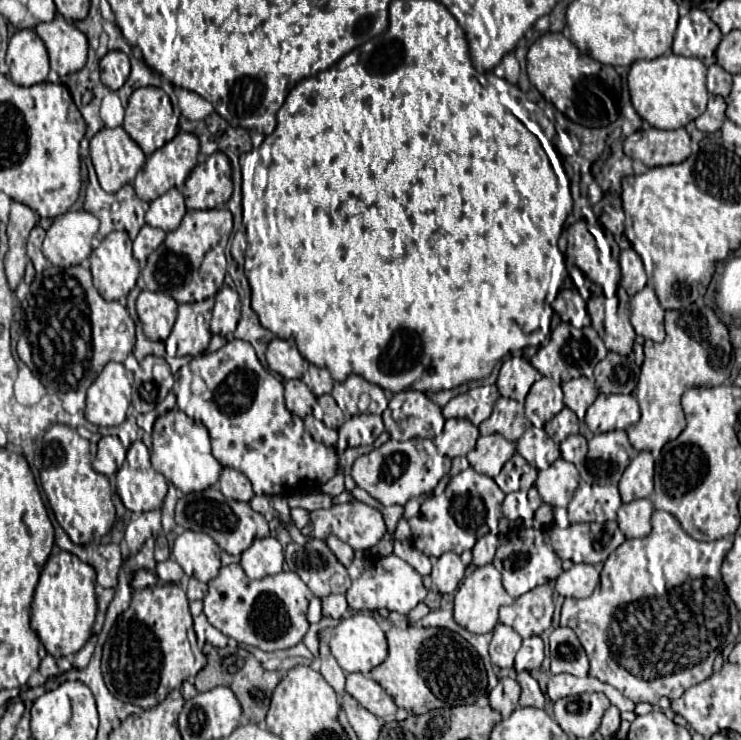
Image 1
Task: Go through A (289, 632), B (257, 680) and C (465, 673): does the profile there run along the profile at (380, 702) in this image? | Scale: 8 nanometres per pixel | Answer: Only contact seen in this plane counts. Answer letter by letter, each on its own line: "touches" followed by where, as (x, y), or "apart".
A: apart
B: apart
C: touches (384, 689)

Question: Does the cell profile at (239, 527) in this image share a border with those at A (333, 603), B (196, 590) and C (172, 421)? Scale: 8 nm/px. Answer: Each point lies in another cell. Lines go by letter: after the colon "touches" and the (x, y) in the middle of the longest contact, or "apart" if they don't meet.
A: apart
B: apart
C: touches (198, 490)

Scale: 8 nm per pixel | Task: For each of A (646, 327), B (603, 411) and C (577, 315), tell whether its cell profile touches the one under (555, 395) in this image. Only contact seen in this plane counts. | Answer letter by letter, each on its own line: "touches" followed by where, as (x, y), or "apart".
A: apart
B: apart
C: apart

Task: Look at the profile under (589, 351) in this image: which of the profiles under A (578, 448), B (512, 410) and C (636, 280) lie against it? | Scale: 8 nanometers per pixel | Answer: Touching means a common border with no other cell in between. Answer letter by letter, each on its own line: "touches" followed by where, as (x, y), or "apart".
A: apart
B: apart
C: apart

